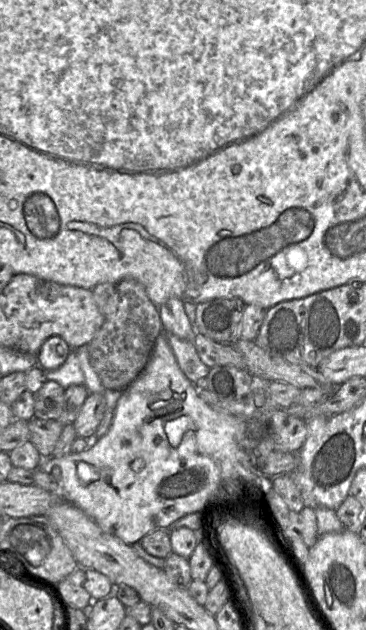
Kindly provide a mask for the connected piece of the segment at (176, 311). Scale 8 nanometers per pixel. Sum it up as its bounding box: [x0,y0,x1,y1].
[159,298,197,341]

